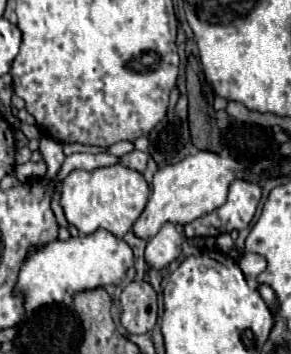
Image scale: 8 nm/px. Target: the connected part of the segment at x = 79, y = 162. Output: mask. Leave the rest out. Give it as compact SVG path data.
M73 153L65 159L57 181L63 181L73 169L85 169L85 171L93 171L99 167L107 167L107 165L115 165L119 163L119 157L111 155L111 153L99 153L99 155L91 155L91 153Z

